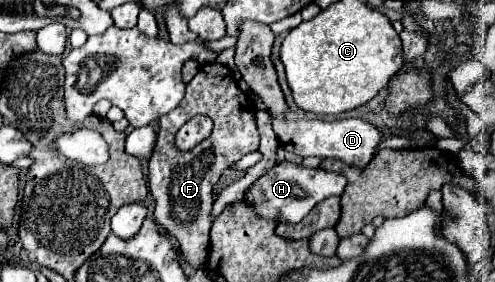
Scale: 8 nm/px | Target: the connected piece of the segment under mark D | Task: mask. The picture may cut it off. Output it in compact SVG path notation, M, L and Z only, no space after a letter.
M272 117L272 127L274 133L278 135L282 147L294 155L300 157L334 157L340 161L346 161L348 165L356 165L356 167L366 167L372 159L372 151L374 147L380 143L382 135L380 131L364 121L364 119L342 119L342 121L286 121L286 119L278 119Z

